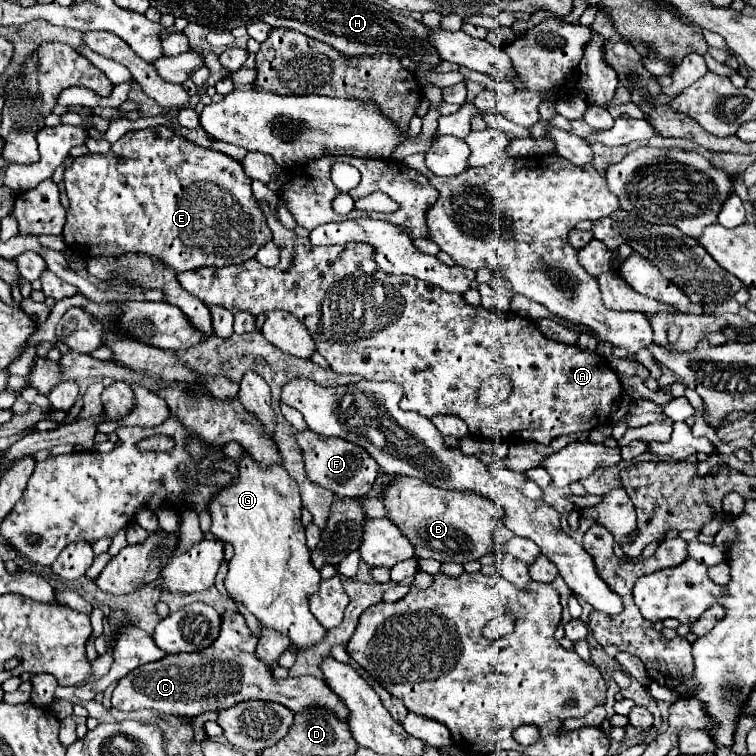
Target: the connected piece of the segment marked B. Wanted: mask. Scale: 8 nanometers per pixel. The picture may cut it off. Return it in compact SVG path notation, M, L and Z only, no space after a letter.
M398 476L390 488L384 492L384 504L388 510L388 518L408 536L408 540L416 548L416 558L434 558L438 562L458 562L466 564L472 560L480 560L482 556L494 552L494 532L502 524L502 510L486 496L472 490L446 490L426 484L416 478Z

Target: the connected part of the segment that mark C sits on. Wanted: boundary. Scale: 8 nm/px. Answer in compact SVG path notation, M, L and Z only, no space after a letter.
M226 610L222 614L218 638L202 652L190 654L166 654L164 658L138 666L128 676L124 676L112 694L112 706L118 710L158 710L172 716L194 718L210 710L226 710L238 702L246 700L268 700L278 702L292 712L306 712L308 708L326 708L332 716L348 724L350 712L346 704L330 692L324 680L314 676L274 680L270 668L262 664L256 656L256 636L244 622L244 616L236 610Z

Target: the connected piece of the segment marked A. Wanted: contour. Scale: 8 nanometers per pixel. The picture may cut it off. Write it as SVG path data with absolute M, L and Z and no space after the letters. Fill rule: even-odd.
M258 202L258 204L266 212L268 226L270 226L273 235L272 240L278 242L280 248L282 248L280 264L276 268L266 268L258 260L246 260L240 266L190 270L190 272L184 272L182 276L178 276L178 282L180 282L180 286L186 292L190 292L192 296L200 298L206 304L222 304L230 312L248 310L254 316L260 316L262 312L274 310L274 308L286 310L286 312L294 314L308 328L308 332L310 332L310 336L312 336L312 340L316 344L316 350L328 360L328 364L330 364L330 368L334 372L340 372L340 374L362 374L366 380L390 380L390 382L402 386L402 390L404 390L402 410L412 410L412 412L418 412L418 414L422 414L426 418L432 418L432 416L438 416L438 414L458 416L458 418L462 418L468 424L470 434L476 436L476 438L482 438L482 440L498 440L500 438L500 432L508 432L508 434L512 434L518 440L536 440L540 444L550 444L550 440L556 438L556 436L574 434L574 432L588 432L594 426L600 426L602 424L602 416L604 416L604 422L606 422L608 412L612 410L612 402L622 394L622 384L620 384L618 376L610 370L608 362L604 358L600 358L598 354L584 352L578 346L568 346L568 344L560 344L560 342L554 342L554 340L546 340L546 336L540 334L540 330L536 328L534 320L530 320L530 318L522 318L518 314L516 316L508 316L508 318L500 318L494 310L488 310L484 306L470 306L464 300L464 296L442 292L442 288L434 288L434 284L426 284L422 280L414 280L414 276L390 276L390 274L382 272L374 264L374 246L370 246L366 242L348 242L348 244L342 244L342 246L326 246L326 248L314 246L310 242L310 238L300 238L300 236L294 234L294 230L288 230L284 224L280 224L280 218L272 212L272 208L268 206L268 202ZM498 372L506 374L508 380L512 382L512 392L510 392L508 400L502 402L502 404L498 404L498 406L478 404L478 390L480 390L482 382L484 380L490 380Z

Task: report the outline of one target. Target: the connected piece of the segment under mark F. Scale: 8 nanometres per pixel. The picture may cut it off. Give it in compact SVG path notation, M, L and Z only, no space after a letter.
M312 430L296 432L296 444L304 456L304 468L312 482L334 492L336 498L358 498L364 496L376 482L378 462L358 444L342 440L342 438L326 438Z

